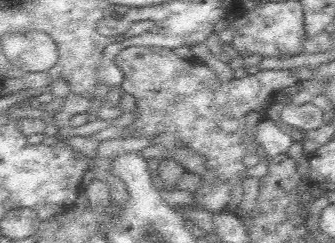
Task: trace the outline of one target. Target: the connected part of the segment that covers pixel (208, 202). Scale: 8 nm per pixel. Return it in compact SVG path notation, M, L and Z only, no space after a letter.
M132 46L133 48L123 49L122 52L117 56L117 67L123 72L124 79L121 84L121 88L127 94L132 94L135 97L135 108L134 108L134 119L127 126L129 129L129 134L131 136L155 136L161 133L168 135L171 143L179 150L179 157L184 159L185 157L198 158L204 163L207 169L211 169L216 176L212 184L207 182L207 180L202 179L200 185L197 187L197 190L191 196L191 202L195 205L201 205L205 210L215 214L217 212L223 211L225 208L231 208L229 204L229 199L231 198L231 192L235 184L239 183L246 175L246 167L243 163L243 158L248 154L256 154L257 146L259 145L255 139L250 141L248 140L250 135L256 136L257 124L263 119L266 118L267 108L270 106L271 102L274 102L274 94L281 88L290 90L293 88L294 84L299 82L299 78L296 70L262 70L254 69L251 71L251 75L247 78L238 78L231 79L227 82L219 83L219 79L216 76L216 73L211 70L207 65L195 65L188 62L188 60L182 60L174 53L174 50L165 49L165 48L155 48L155 50L150 50L149 48L142 48L141 46Z

